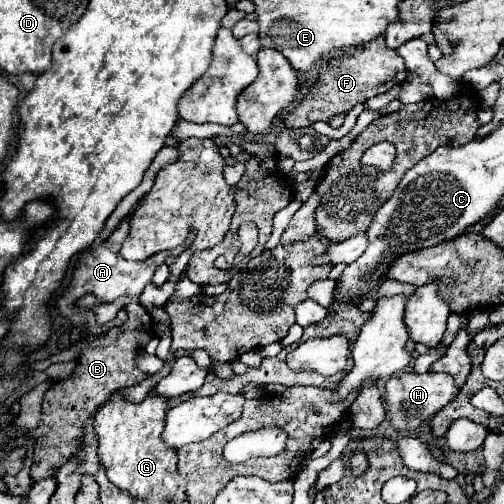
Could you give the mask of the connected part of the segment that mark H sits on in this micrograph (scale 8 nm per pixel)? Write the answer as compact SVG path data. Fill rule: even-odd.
M425 372L425 374L403 374L395 376L385 386L385 400L391 414L391 426L397 430L413 430L419 424L427 422L437 414L441 408L445 408L457 394L455 380L449 374L437 374L437 372Z

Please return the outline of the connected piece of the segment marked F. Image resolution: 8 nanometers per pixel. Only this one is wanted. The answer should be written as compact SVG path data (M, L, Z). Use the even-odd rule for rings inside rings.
M383 36L375 38L373 42L365 44L363 50L355 52L353 56L341 56L331 60L321 60L317 68L317 84L315 88L303 98L301 104L295 104L295 108L285 116L287 128L303 128L311 126L315 120L327 122L329 116L347 112L355 104L365 102L367 98L373 98L377 94L389 92L393 86L403 84L407 78L407 68L403 58L385 46Z

